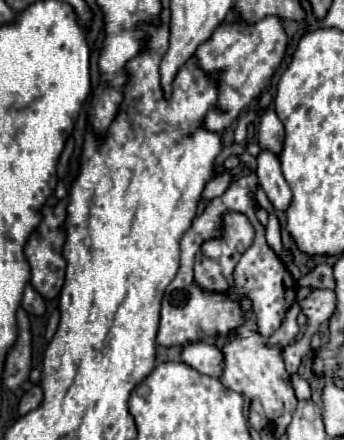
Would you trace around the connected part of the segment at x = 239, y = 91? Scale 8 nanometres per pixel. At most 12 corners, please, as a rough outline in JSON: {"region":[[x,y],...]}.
{"region":[[276,17],[220,25],[196,51],[218,103],[202,125],[226,133],[280,65]]}

